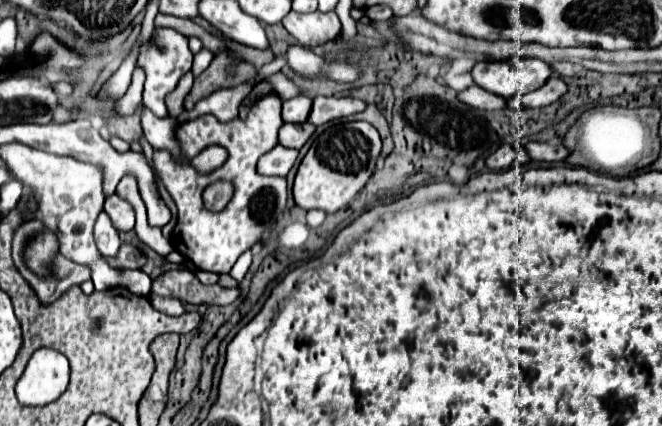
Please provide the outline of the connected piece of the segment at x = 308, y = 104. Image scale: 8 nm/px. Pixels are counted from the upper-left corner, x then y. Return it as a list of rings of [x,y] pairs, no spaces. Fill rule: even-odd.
[[[296,96],[284,100],[282,104],[282,118],[284,122],[306,122],[312,108],[312,100],[308,96]]]

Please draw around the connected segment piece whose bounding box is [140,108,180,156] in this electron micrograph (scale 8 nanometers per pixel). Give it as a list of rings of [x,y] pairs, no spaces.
[[[142,108],[140,120],[142,120],[142,132],[146,140],[152,144],[152,148],[166,148],[174,156],[180,156],[178,142],[174,138],[174,124],[176,124],[174,118],[158,118],[150,110]]]

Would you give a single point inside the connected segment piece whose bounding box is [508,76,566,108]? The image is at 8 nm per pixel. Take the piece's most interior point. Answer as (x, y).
(554, 88)

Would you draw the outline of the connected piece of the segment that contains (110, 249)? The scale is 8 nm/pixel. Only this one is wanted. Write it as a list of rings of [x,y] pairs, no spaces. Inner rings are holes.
[[[105,211],[100,213],[94,224],[94,238],[96,238],[96,248],[100,250],[102,256],[116,256],[120,248],[120,238],[118,238],[118,230],[112,226]]]

